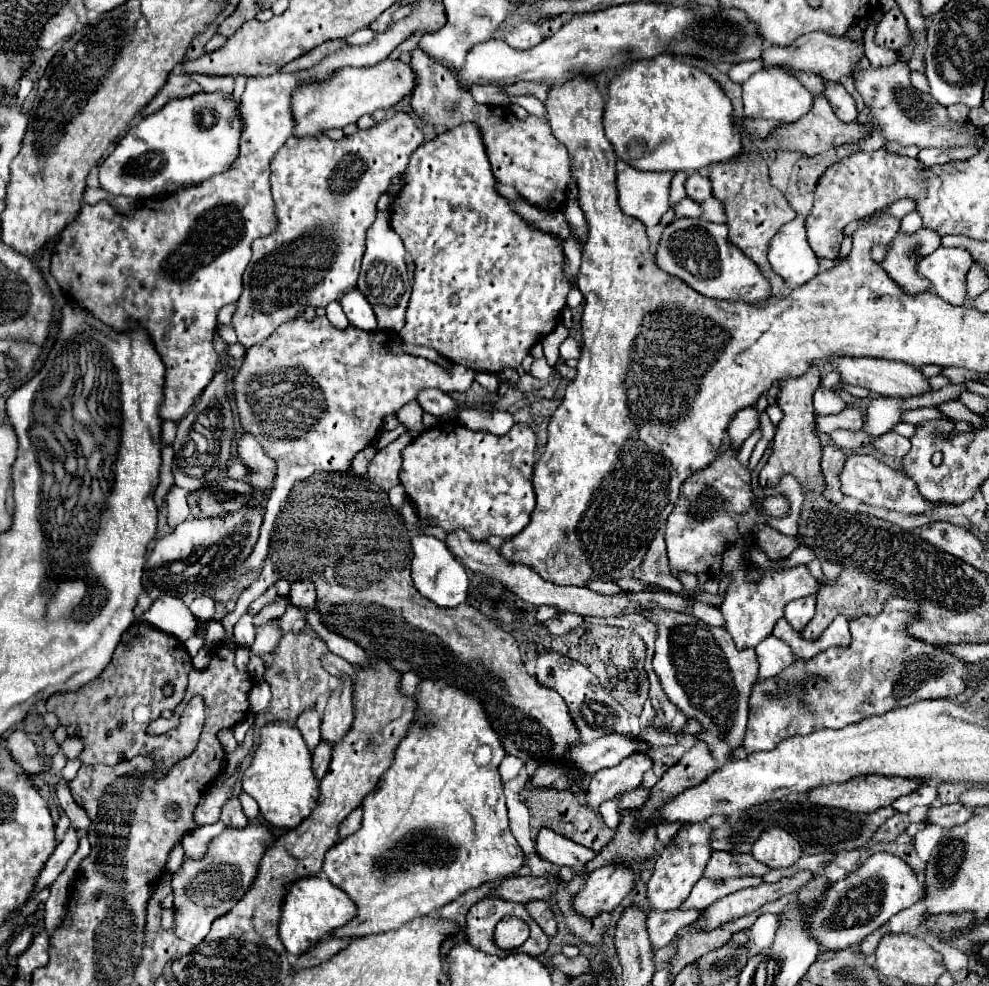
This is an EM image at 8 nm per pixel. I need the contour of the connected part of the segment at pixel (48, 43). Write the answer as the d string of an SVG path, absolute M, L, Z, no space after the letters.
M69 8L57 10L49 18L49 22L45 22L45 26L43 26L43 34L39 36L39 48L47 50L47 48L55 46L59 40L67 38L73 32L75 24L77 24L75 12L71 12Z

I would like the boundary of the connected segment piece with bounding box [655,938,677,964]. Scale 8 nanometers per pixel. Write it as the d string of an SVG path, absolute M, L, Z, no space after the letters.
M675 938L669 946L657 950L657 952L655 952L655 960L661 962L661 964L665 964L665 962L669 962L669 960L675 956L675 952L677 952L677 938Z

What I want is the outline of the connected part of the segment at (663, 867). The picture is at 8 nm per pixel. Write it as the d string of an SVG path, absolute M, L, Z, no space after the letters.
M711 824L701 826L683 826L675 838L675 842L667 848L663 848L661 856L655 862L653 876L647 884L647 896L653 910L675 910L683 904L687 894L691 892L693 884L703 876L703 870L707 866L707 860L711 858Z

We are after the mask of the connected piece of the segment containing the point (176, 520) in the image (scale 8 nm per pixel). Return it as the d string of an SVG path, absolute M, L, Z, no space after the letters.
M171 486L167 494L167 524L169 528L175 528L183 520L189 518L189 506L187 506L187 492L179 486Z

